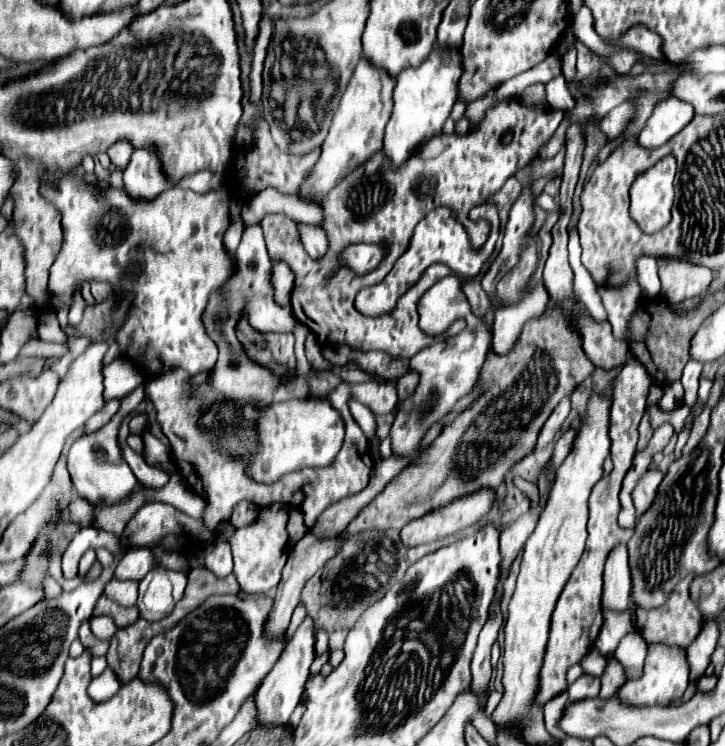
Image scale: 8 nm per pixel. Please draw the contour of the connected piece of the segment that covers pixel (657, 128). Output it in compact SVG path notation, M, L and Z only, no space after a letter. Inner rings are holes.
M667 96L655 104L637 140L643 142L643 146L647 148L657 148L669 138L673 138L677 132L681 132L693 120L693 116L695 108L689 102Z

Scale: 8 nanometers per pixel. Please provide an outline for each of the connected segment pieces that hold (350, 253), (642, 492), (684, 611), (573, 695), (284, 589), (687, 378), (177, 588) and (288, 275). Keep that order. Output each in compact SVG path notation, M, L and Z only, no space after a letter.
M377 242L377 244L355 244L349 246L341 258L343 262L357 274L367 274L375 270L387 256L389 244L387 242Z
M649 468L637 482L635 490L633 490L633 502L637 508L637 514L643 512L643 508L651 506L651 498L655 498L655 490L659 486L659 482L663 480L663 472L657 468Z
M685 578L683 584L675 586L675 592L681 592L681 594L671 594L669 600L655 608L655 610L641 610L637 608L635 612L635 624L637 624L637 630L641 632L641 636L647 640L647 642L669 642L669 644L677 644L677 646L683 646L687 648L695 636L699 634L701 630L701 614L697 610L697 606L691 602L689 598L689 584L691 584L693 578Z
M583 674L581 678L577 678L569 688L569 700L583 700L583 698L597 698L599 696L599 678L591 676L591 674Z
M305 536L305 538L301 538L301 540L293 546L293 550L291 550L291 554L289 554L289 560L287 560L287 564L285 564L285 568L283 568L283 578L281 578L281 582L279 582L279 586L277 586L277 596L275 596L271 614L269 614L267 620L265 620L265 636L267 636L267 640L273 640L273 638L279 638L279 634L281 634L281 636L285 634L285 630L287 630L287 626L289 626L289 620L291 620L291 614L293 614L295 606L299 604L299 594L301 594L303 584L305 584L319 568L323 568L323 564L325 564L327 560L331 560L331 558L337 554L337 548L339 548L339 536L329 538L329 540L317 540L315 536Z
M689 360L685 370L683 370L683 376L681 376L681 384L685 388L685 396L683 396L683 402L691 408L697 400L697 382L699 382L699 374L701 374L701 368L703 364L701 362L695 362L695 360Z
M171 570L171 582L173 582L173 598L175 602L179 602L187 586L187 570Z
M275 262L275 300L277 304L285 304L291 300L293 282L295 282L295 274L291 272L291 268L285 262Z

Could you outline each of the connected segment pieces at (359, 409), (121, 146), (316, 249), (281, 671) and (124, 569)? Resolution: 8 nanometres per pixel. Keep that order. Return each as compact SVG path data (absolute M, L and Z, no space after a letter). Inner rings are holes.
M351 402L351 414L353 414L355 422L359 422L359 426L367 438L377 436L377 420L375 420L375 414L367 406L363 406L361 402Z
M127 140L117 142L117 144L111 146L111 150L107 150L107 154L109 154L115 168L125 168L129 158L131 158L131 152L133 152L133 146Z
M299 222L297 230L301 232L301 242L303 242L307 254L311 254L313 260L323 258L327 254L327 234L325 234L323 228Z
M305 618L303 624L297 628L295 636L289 640L285 650L281 652L277 664L271 668L271 672L265 676L261 682L257 694L255 694L255 708L257 708L257 726L261 728L275 728L275 726L285 726L289 724L289 716L293 714L301 690L309 678L309 666L313 662L313 646L315 646L315 632L313 632L313 622L311 618Z
M129 548L117 566L117 580L141 580L155 566L149 548Z

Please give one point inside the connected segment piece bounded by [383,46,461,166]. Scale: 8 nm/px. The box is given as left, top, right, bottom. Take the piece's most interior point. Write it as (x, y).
(424, 96)

